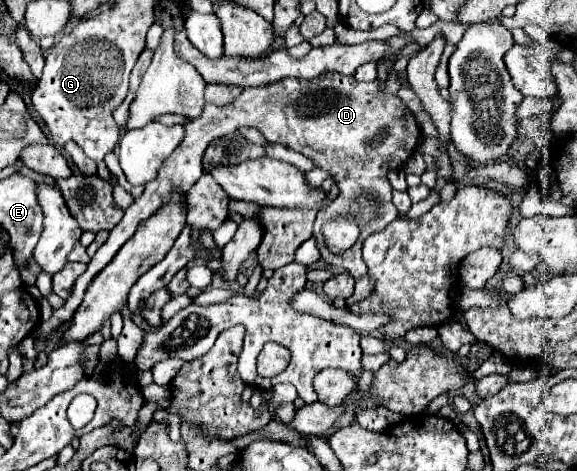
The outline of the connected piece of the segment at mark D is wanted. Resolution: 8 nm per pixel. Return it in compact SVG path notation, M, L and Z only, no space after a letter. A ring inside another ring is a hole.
M328 72L319 75L317 79L311 79L311 81L289 77L289 79L281 79L275 85L269 85L269 87L243 89L243 93L237 97L237 101L227 105L227 107L217 107L217 105L207 103L201 117L193 119L191 123L185 125L187 133L185 133L183 143L163 163L163 169L159 171L157 179L147 183L143 195L139 199L135 199L135 203L131 207L125 209L123 219L109 233L109 239L103 245L103 249L99 249L95 253L95 257L89 261L87 271L75 281L73 295L65 301L63 309L53 311L51 319L41 323L41 337L39 339L47 339L47 335L57 325L71 319L71 315L79 307L83 293L85 293L87 285L91 283L91 279L113 259L113 255L123 247L123 243L133 237L133 233L141 221L149 219L153 213L157 213L163 205L167 205L171 201L173 193L183 195L189 189L189 193L185 195L187 223L195 229L207 227L207 229L215 231L229 217L229 209L227 209L229 195L221 189L221 185L209 173L203 175L201 159L203 159L203 153L205 153L209 141L219 139L227 133L233 133L237 127L255 127L265 135L267 141L289 145L289 147L293 147L293 151L299 151L299 153L311 157L319 169L325 169L331 173L331 177L339 185L339 195L331 203L331 207L327 207L323 213L317 215L313 237L319 243L321 257L325 263L345 269L353 279L361 279L363 275L367 275L367 265L363 263L363 257L361 257L363 241L367 239L367 235L381 231L385 225L389 225L399 215L395 205L391 203L391 185L389 185L387 175L389 175L389 171L401 169L403 163L411 159L411 155L415 153L419 139L421 139L421 129L419 129L415 117L409 113L409 109L403 105L403 101L395 95L389 95L385 87L387 87L387 81L381 87L379 79L373 83L359 83L355 77L345 77L341 73ZM379 127L381 129L387 127L389 137L381 143L379 149L365 147L365 141L369 137L377 135ZM341 213L353 213L359 219L361 235L351 249L343 251L341 255L335 255L327 249L327 243L323 241L321 227L327 219L341 215Z

